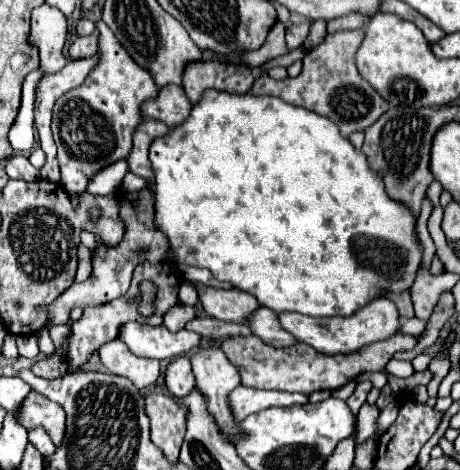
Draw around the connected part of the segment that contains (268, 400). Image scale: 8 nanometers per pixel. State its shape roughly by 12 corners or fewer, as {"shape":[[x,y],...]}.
{"shape":[[237,386],[235,420],[273,406],[305,404],[305,394]]}

